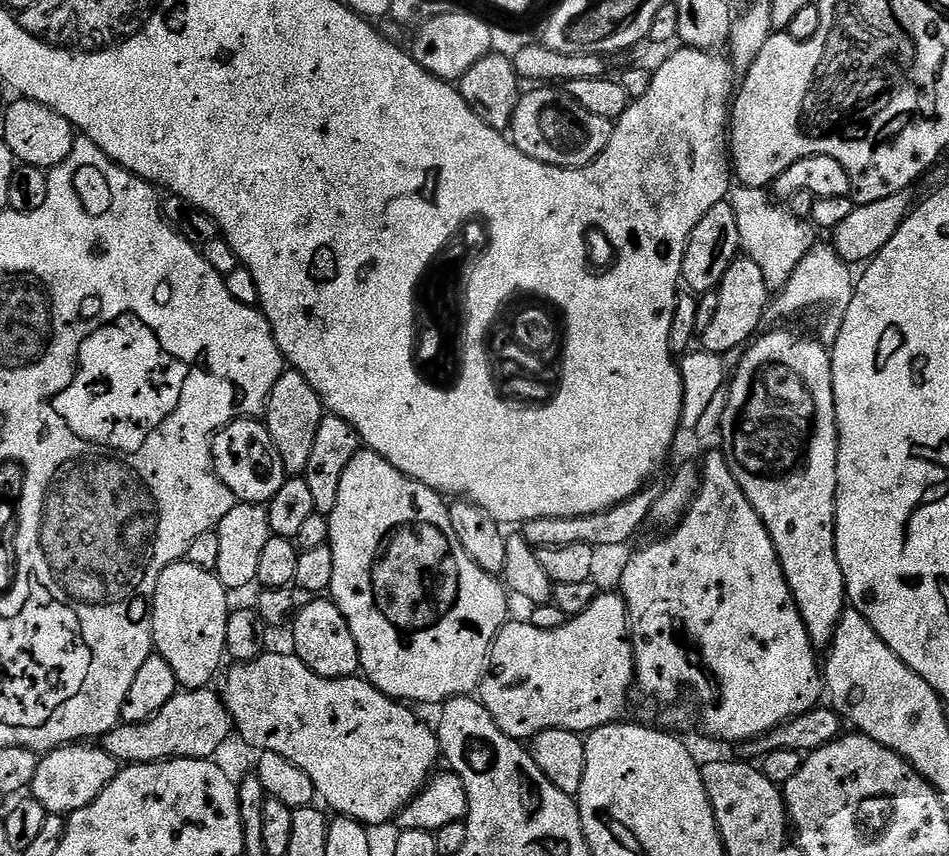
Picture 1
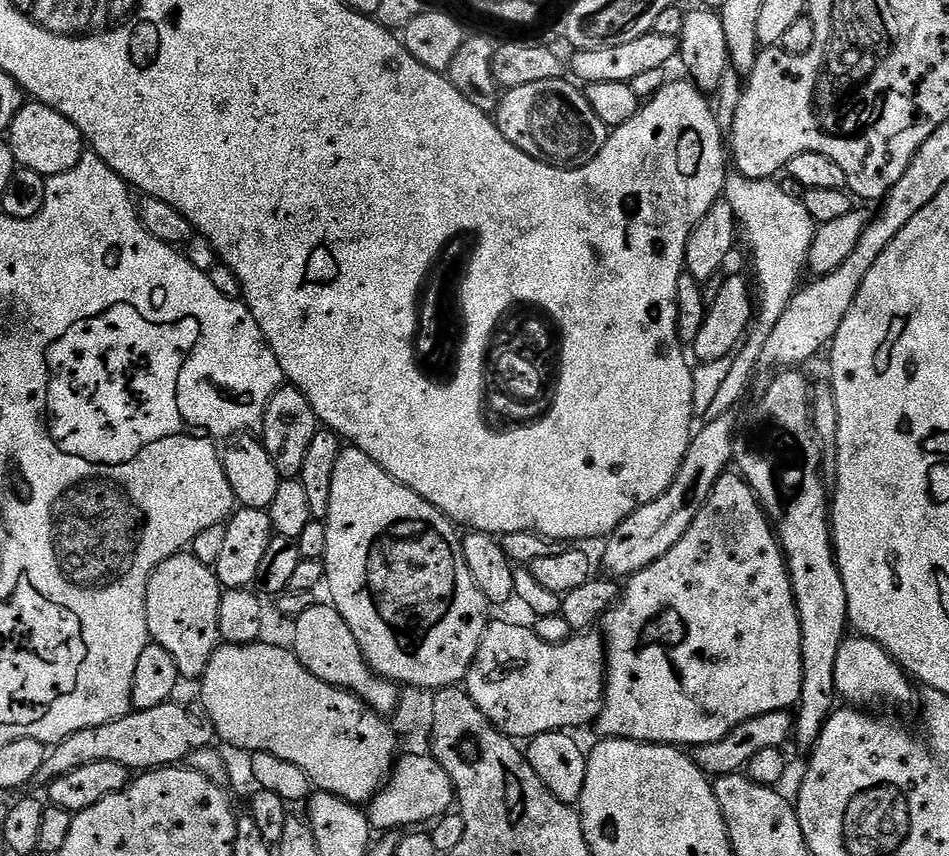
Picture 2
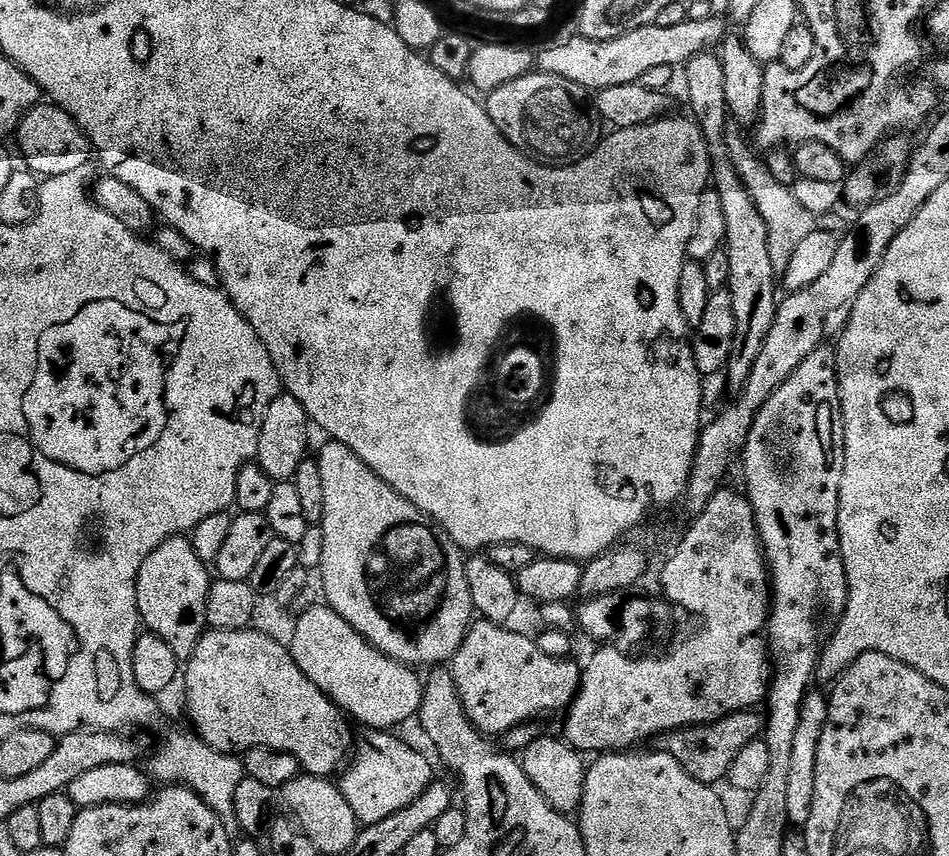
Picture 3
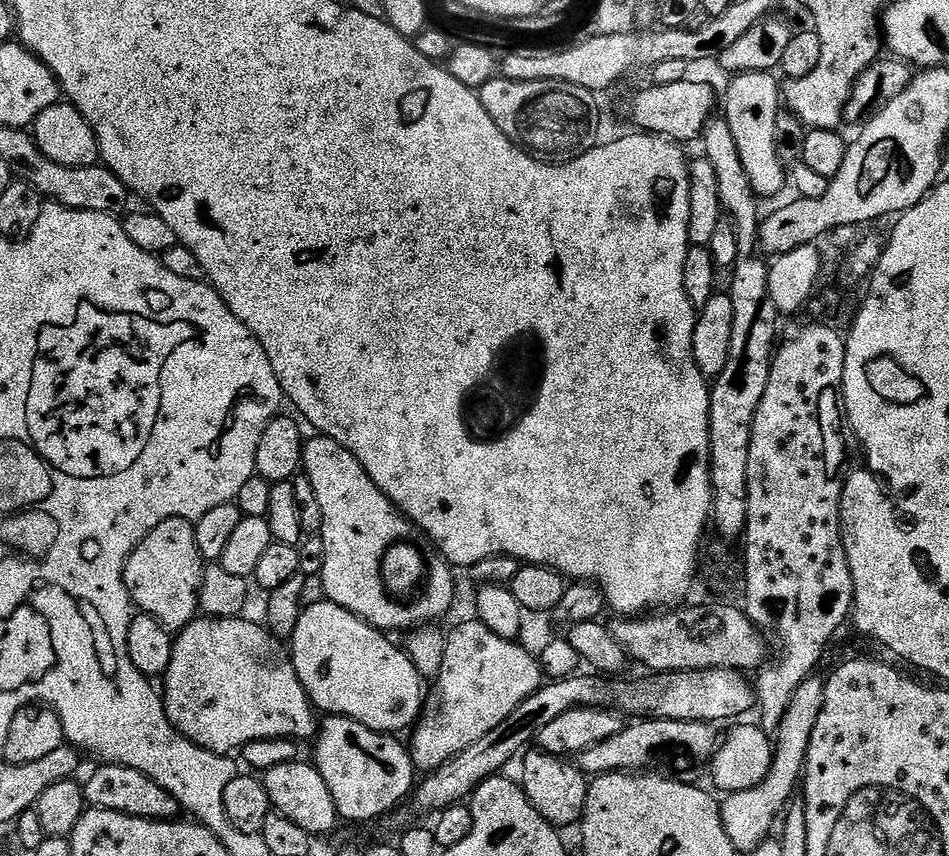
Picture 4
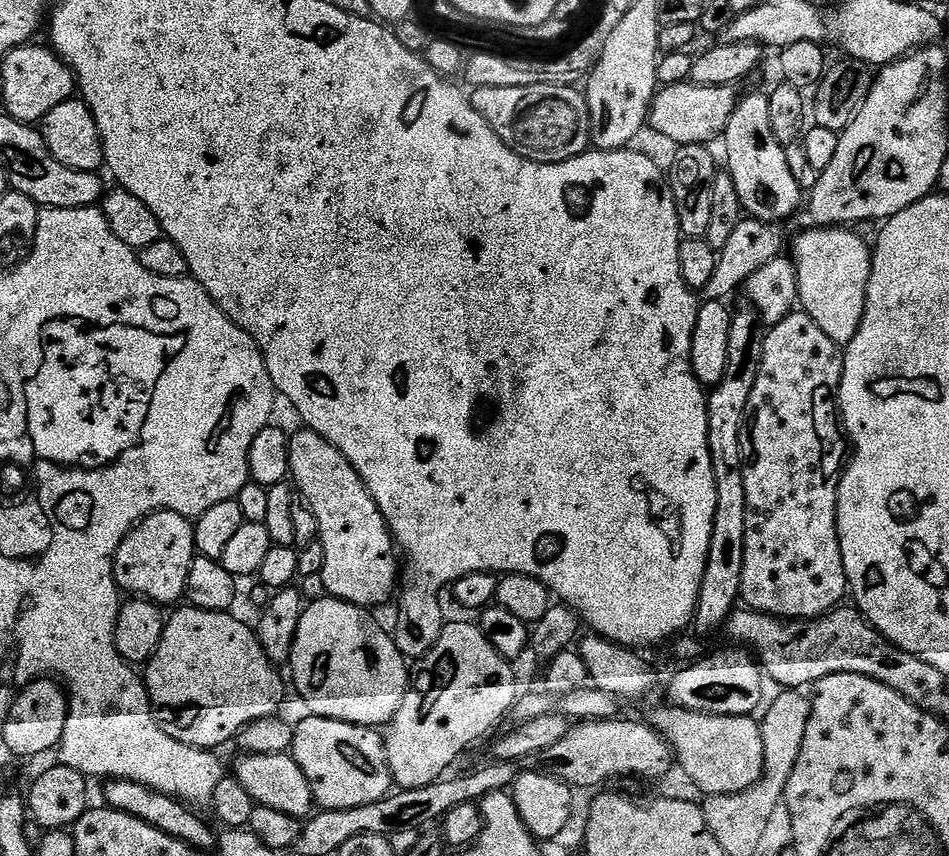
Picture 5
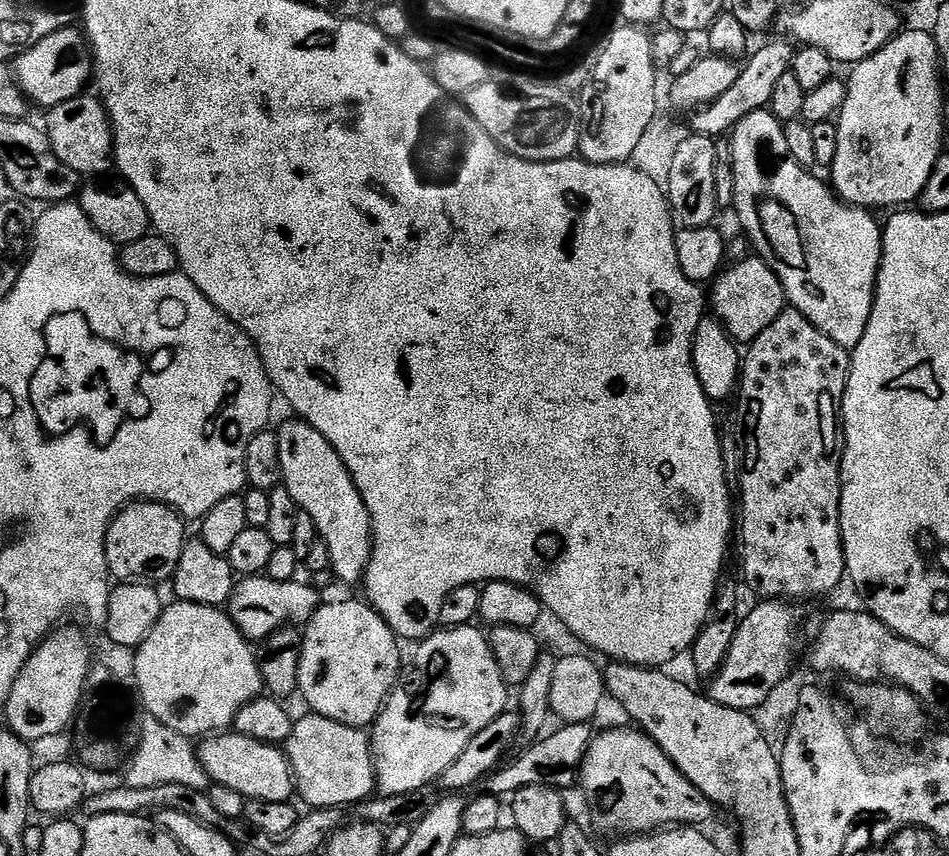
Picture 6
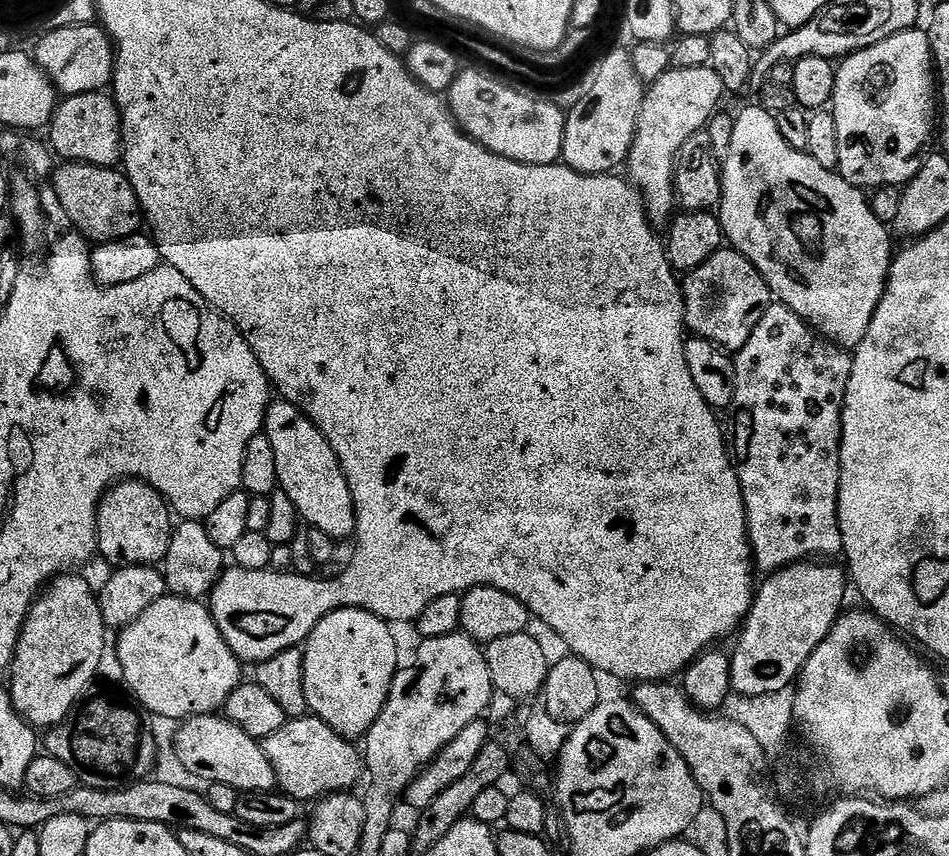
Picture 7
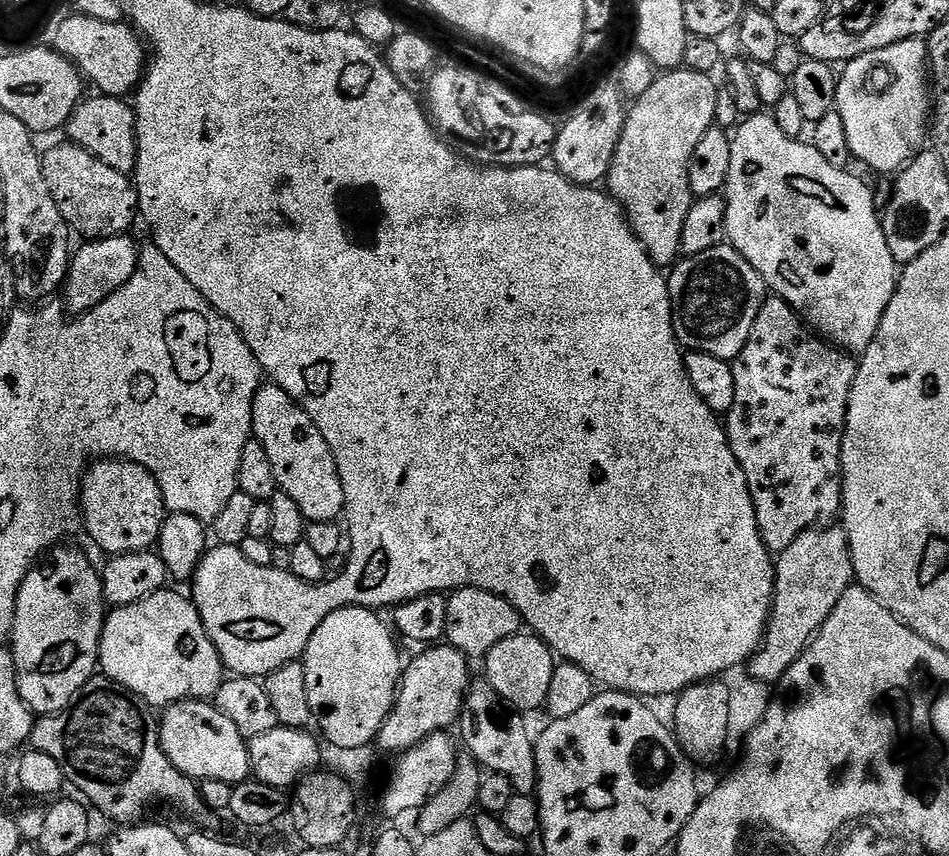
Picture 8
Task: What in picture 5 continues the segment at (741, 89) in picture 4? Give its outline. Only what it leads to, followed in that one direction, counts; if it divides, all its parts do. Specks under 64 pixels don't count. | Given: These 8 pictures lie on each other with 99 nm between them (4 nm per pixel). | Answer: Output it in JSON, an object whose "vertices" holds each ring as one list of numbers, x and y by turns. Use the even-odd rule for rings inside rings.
{"vertices":[[762,91,756,92,739,101,734,114,724,131,722,145,728,151,726,171,732,176,737,187,738,198,743,211,751,219,762,220,765,224,784,222,787,216,801,211,802,190,790,174,790,165,786,162,785,145,774,138,774,126,770,126,770,106,768,97]]}

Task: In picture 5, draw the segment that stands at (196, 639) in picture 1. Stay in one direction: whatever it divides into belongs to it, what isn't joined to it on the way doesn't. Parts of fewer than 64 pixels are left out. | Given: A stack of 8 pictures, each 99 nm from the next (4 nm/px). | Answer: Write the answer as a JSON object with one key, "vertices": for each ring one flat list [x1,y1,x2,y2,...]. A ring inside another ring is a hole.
{"vertices":[[151,512,130,530,130,534,126,534,122,546,118,546,114,566,116,585,121,593,151,600,161,606,175,605,185,599,190,568,197,555,194,524,189,517,173,512]]}

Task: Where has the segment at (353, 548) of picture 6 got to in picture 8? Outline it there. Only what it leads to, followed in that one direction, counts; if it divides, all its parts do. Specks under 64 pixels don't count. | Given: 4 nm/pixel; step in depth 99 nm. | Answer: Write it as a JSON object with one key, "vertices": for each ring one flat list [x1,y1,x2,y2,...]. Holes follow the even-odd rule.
{"vertices":[[271,382,261,383,258,394,254,398,252,407,252,436,266,450,270,457,270,466,274,469,276,487,284,492,302,510,305,521,330,522,339,521,344,516,344,491,342,490,342,478,338,474,338,466,334,454,330,454,330,446,326,446,326,438,322,438,322,430,314,426,310,414,302,410,278,385]]}

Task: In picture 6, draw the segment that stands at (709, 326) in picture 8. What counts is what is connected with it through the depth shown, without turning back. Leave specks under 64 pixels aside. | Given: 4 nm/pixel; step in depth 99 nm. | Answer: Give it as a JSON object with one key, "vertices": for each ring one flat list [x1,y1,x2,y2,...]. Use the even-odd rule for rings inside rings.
{"vertices":[[755,254,737,259,735,263,733,268,725,267,711,281,710,308,716,311,713,312,715,319,724,325,733,340,747,346,786,310,784,287,782,282,778,282,778,274,774,274,774,270,770,270,770,266,766,266,766,262]]}

